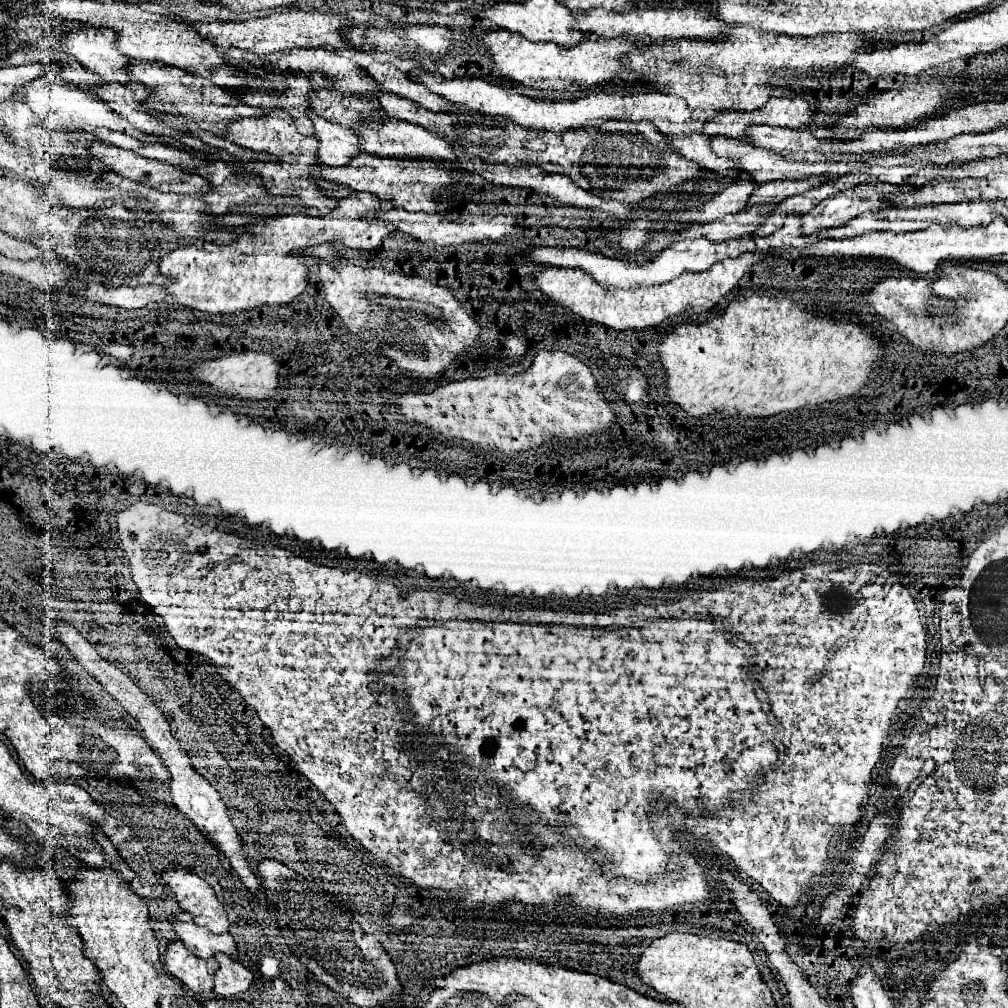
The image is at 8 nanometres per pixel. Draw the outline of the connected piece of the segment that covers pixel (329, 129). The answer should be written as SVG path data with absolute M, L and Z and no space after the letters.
M307 110L307 116L311 118L315 128L315 138L319 140L317 158L321 166L345 166L345 162L359 156L357 136L353 134L353 130L333 124L317 116L313 110Z

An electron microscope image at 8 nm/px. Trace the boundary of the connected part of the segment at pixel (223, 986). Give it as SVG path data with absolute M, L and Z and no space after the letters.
M215 954L215 958L219 962L219 970L215 974L213 988L219 996L235 996L251 986L253 974L239 960L229 958L227 954Z

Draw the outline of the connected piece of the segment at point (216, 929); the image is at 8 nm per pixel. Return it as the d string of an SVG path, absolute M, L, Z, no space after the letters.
M183 868L165 870L161 878L163 884L175 894L181 910L191 914L197 926L205 926L213 934L227 932L227 914L217 896L213 896L213 888L205 880L199 880L197 874L191 874Z

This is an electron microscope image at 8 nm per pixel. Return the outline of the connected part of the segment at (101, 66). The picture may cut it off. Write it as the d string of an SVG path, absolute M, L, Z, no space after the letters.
M84 26L71 27L69 34L61 38L61 50L69 56L75 56L75 60L80 62L85 70L99 74L105 82L129 84L131 80L125 72L125 66L131 64L131 60L121 56L121 52L117 50L117 46L113 46L113 42L117 42L117 34L113 34L113 30Z

